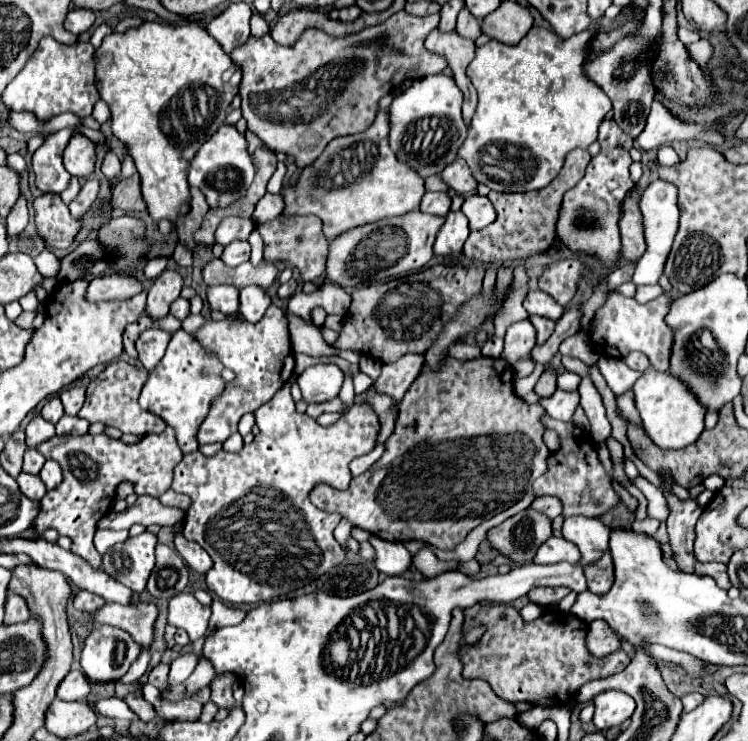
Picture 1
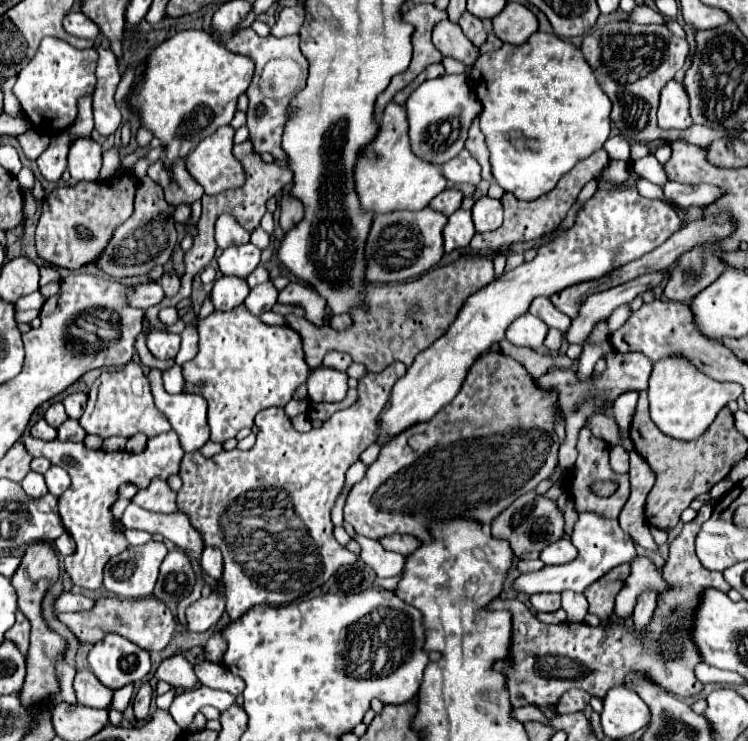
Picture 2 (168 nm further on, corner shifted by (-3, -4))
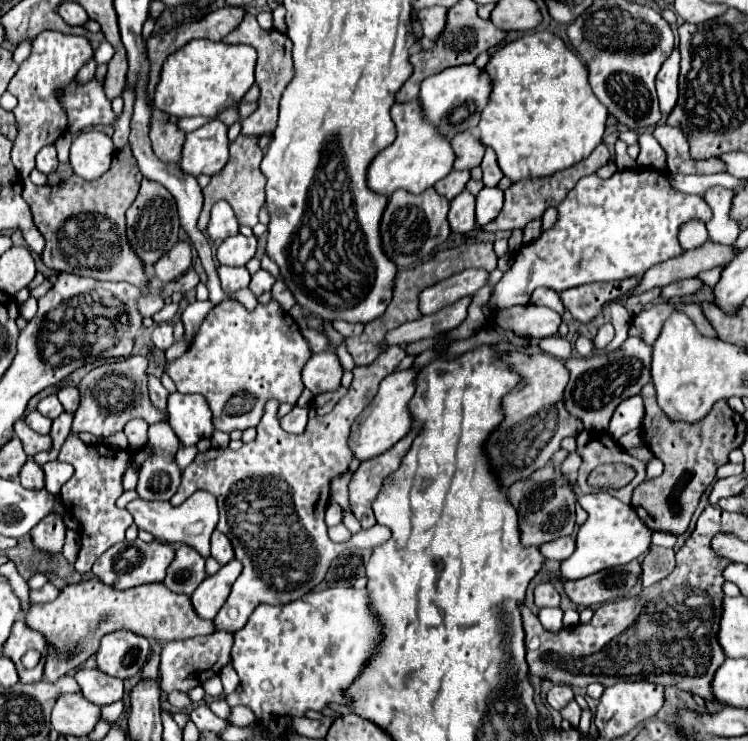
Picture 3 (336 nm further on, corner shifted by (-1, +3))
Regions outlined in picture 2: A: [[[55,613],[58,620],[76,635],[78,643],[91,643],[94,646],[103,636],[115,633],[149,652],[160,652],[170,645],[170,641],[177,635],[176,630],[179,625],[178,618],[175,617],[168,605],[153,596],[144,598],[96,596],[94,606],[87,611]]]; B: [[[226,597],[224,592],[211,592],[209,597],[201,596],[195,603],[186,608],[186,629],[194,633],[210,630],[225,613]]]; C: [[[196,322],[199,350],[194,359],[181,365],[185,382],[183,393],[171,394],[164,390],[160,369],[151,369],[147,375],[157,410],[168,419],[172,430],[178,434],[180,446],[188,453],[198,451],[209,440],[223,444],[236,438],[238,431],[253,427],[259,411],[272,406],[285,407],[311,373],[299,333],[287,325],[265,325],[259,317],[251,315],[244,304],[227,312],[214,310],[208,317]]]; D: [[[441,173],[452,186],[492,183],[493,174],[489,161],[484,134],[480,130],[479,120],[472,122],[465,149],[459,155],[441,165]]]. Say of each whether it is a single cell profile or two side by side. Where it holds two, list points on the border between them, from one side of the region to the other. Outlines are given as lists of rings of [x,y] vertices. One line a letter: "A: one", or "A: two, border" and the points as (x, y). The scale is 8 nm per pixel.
A: one
B: one
C: two, border (183, 392), (199, 394), (204, 399), (210, 439)
D: two, border (465, 147), (480, 166), (482, 182)

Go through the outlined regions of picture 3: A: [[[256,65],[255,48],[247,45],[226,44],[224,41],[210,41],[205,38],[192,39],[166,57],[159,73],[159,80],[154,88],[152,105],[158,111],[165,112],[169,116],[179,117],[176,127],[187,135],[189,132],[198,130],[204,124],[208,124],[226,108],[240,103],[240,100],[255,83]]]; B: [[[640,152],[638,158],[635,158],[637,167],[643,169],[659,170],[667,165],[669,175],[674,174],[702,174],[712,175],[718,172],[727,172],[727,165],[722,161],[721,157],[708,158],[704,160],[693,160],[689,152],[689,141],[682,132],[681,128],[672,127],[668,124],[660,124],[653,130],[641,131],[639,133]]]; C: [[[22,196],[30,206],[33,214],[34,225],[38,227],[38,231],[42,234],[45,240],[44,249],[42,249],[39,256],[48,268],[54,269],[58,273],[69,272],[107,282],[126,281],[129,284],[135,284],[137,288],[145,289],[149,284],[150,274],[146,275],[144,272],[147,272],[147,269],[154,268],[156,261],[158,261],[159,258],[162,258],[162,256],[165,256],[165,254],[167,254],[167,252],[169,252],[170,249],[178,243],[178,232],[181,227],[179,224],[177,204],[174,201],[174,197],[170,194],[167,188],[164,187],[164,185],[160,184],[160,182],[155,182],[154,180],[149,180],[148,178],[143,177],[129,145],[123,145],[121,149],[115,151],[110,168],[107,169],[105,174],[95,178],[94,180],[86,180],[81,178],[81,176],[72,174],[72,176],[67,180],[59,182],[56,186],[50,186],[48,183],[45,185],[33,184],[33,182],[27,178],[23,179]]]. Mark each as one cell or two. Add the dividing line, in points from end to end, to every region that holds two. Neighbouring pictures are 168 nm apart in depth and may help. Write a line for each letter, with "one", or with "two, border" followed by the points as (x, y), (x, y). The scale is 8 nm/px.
A: two, border (179, 117), (202, 115), (211, 118)
B: two, border (652, 130), (653, 136), (665, 153), (666, 164)
C: two, border (143, 177), (135, 198), (125, 211), (124, 223), (125, 238), (129, 248), (147, 268)

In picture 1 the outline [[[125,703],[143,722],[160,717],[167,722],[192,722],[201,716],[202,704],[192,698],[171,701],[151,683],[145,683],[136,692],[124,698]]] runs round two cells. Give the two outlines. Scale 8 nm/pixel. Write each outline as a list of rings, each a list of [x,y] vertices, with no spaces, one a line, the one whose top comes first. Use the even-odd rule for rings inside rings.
[[[151,683],[141,685],[142,696],[153,707],[156,717],[167,722],[192,722],[197,721],[201,716],[202,704],[192,698],[182,698],[171,701],[165,698],[164,694]]]
[[[141,687],[136,692],[125,696],[124,701],[141,721],[149,722],[156,717],[155,710],[153,710],[151,704],[145,701],[144,696],[142,696]]]

